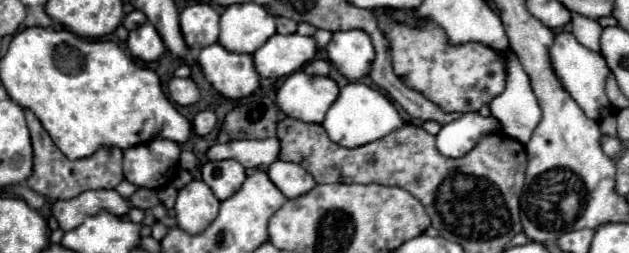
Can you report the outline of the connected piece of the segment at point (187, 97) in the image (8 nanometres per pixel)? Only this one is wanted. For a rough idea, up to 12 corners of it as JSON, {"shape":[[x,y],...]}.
{"shape":[[172,77],[168,83],[172,101],[192,105],[200,91],[190,77]]}

